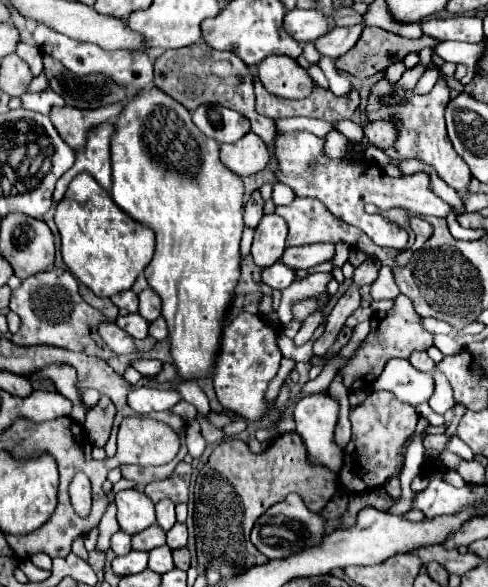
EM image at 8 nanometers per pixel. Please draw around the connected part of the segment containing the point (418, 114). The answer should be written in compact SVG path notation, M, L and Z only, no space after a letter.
M440 76L436 86L428 94L416 94L414 90L400 90L398 82L390 82L386 78L380 78L372 88L368 96L368 104L364 110L364 116L368 122L376 120L396 120L400 124L400 132L396 136L396 144L386 150L392 158L420 158L426 164L434 166L438 176L444 178L448 186L452 186L458 192L468 190L468 184L472 180L472 174L468 172L468 166L460 156L456 156L456 150L452 148L452 142L446 134L444 124L444 110L450 102L450 88L446 84L446 78Z

